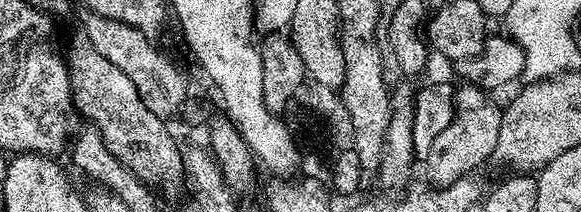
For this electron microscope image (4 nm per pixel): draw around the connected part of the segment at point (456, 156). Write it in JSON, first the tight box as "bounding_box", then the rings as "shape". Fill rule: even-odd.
{"bounding_box":[424,83,502,186],"shape":[[[462,83],[455,92],[455,111],[451,126],[431,142],[431,150],[424,156],[424,179],[434,186],[450,184],[463,176],[476,173],[477,167],[488,156],[492,157],[499,142],[499,126],[502,109],[491,98],[490,93],[473,84]]]}

